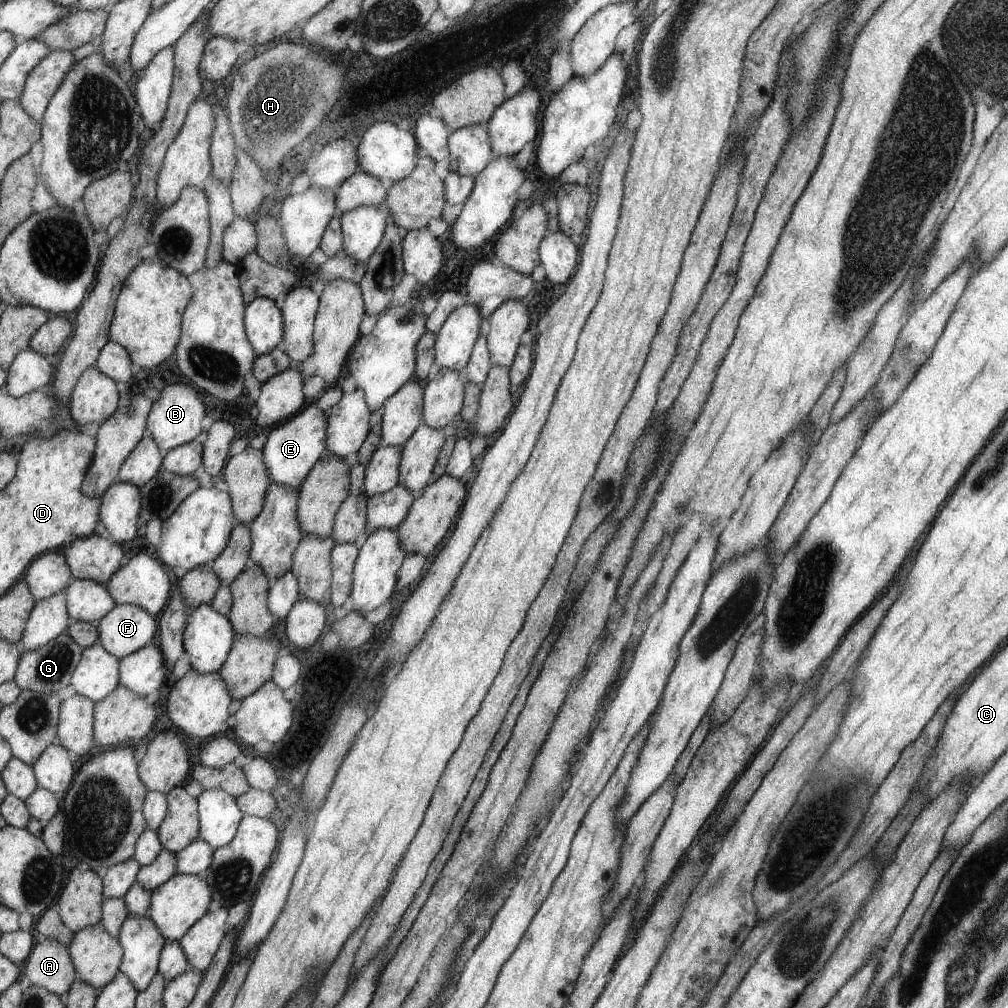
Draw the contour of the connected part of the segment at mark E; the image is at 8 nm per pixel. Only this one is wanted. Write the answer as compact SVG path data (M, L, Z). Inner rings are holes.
M312 402L289 421L284 421L266 432L267 440L262 450L272 481L298 489L309 476L313 466L322 460L328 451L328 418L316 403Z

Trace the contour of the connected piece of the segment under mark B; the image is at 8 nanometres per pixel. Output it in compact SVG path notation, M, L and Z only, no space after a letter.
M170 384L162 390L160 398L153 402L148 416L147 433L159 447L174 449L178 445L189 443L200 434L204 416L204 402L200 400L200 394L194 388L190 388L188 384Z

